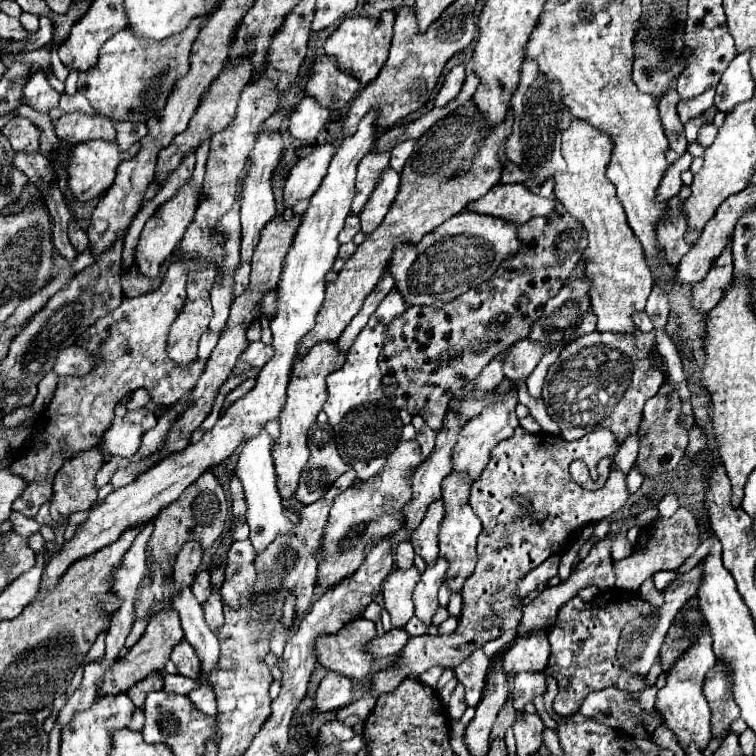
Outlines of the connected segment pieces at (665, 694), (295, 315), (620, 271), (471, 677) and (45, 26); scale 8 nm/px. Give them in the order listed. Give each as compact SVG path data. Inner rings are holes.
M703 626L699 636L693 640L693 644L679 656L679 660L675 660L673 668L669 670L665 688L661 688L657 694L655 708L663 714L665 724L675 732L675 736L683 748L687 748L687 744L695 742L695 746L699 750L703 750L711 740L711 710L709 710L707 698L703 694L703 684L707 680L709 670L715 666L715 662L717 662L717 658L711 648L709 626Z
M371 108L367 116L357 126L355 134L343 136L339 142L333 160L329 164L327 176L323 178L319 190L313 194L307 212L303 214L303 222L295 234L295 240L285 256L281 280L277 284L277 308L275 316L271 320L271 332L273 332L273 358L265 364L265 368L257 376L257 384L251 392L247 392L241 400L231 404L217 420L217 424L203 434L203 438L197 444L189 444L185 450L175 452L173 456L163 458L159 464L149 468L143 476L139 476L133 484L127 484L125 488L119 488L111 492L91 514L89 518L77 528L77 534L47 562L47 568L43 572L41 580L41 590L53 588L57 584L59 576L79 558L95 554L97 550L117 542L117 538L129 530L129 528L139 528L145 524L145 520L153 520L161 508L177 500L187 486L191 486L203 472L205 468L209 470L211 466L223 462L227 456L233 454L233 450L247 440L249 436L255 436L259 432L259 426L279 418L281 408L285 406L285 392L287 384L291 380L291 368L297 356L297 344L299 340L313 328L315 316L323 304L325 296L325 274L333 268L339 242L337 234L343 230L345 218L351 212L351 200L355 194L355 168L359 160L373 148L377 140L377 116L379 110Z
M571 120L569 128L561 132L561 154L567 170L555 174L555 198L575 216L589 234L585 248L585 276L593 280L589 290L591 308L597 316L597 332L633 334L637 330L631 316L645 310L647 296L653 288L653 276L647 266L645 254L633 230L625 220L625 210L615 196L615 188L605 176L611 160L613 138L593 128L585 120Z
M483 648L471 652L467 660L463 660L457 668L453 668L455 678L465 686L465 702L467 706L477 706L481 700L481 692L485 686L485 676L489 670L489 658Z
M45 16L39 18L39 20L41 20L41 26L39 26L39 30L37 30L37 40L31 42L31 44L27 44L27 46L25 46L27 50L45 46L45 44L49 44L49 40L53 40L53 24L51 24L51 20L45 18Z

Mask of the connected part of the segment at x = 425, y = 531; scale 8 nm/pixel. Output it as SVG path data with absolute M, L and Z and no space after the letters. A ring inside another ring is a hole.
M435 500L429 508L427 514L423 518L423 522L419 524L419 528L415 528L411 532L409 542L413 544L415 552L427 562L433 564L439 556L439 546L437 546L437 534L439 534L439 526L443 520L445 508L443 508L443 500Z

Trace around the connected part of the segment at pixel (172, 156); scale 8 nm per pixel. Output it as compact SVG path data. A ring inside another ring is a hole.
M229 58L225 60L223 64L223 70L219 74L217 80L213 80L213 86L209 86L209 92L205 92L203 100L201 100L201 106L197 106L197 112L193 114L193 120L189 122L189 128L185 132L181 132L179 136L173 138L173 144L165 146L161 152L159 152L159 160L157 160L157 176L161 180L167 178L167 174L171 170L177 168L179 160L183 158L185 152L197 148L199 142L203 142L205 138L211 138L215 132L223 130L235 116L235 108L237 108L237 98L239 98L239 92L243 90L243 86L247 84L247 80L251 78L251 70L249 68L249 60L237 60L237 64L233 64L233 68L229 68Z

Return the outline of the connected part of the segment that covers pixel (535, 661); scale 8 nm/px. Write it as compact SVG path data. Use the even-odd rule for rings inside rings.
M533 630L529 636L519 636L503 656L505 674L543 672L549 658L549 642L545 630Z

